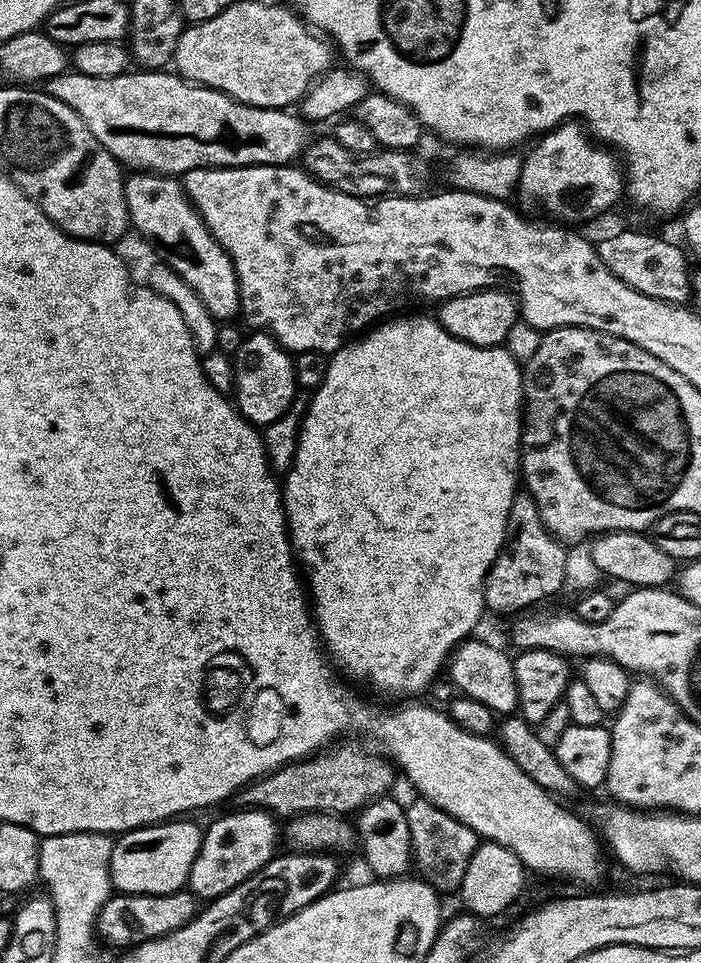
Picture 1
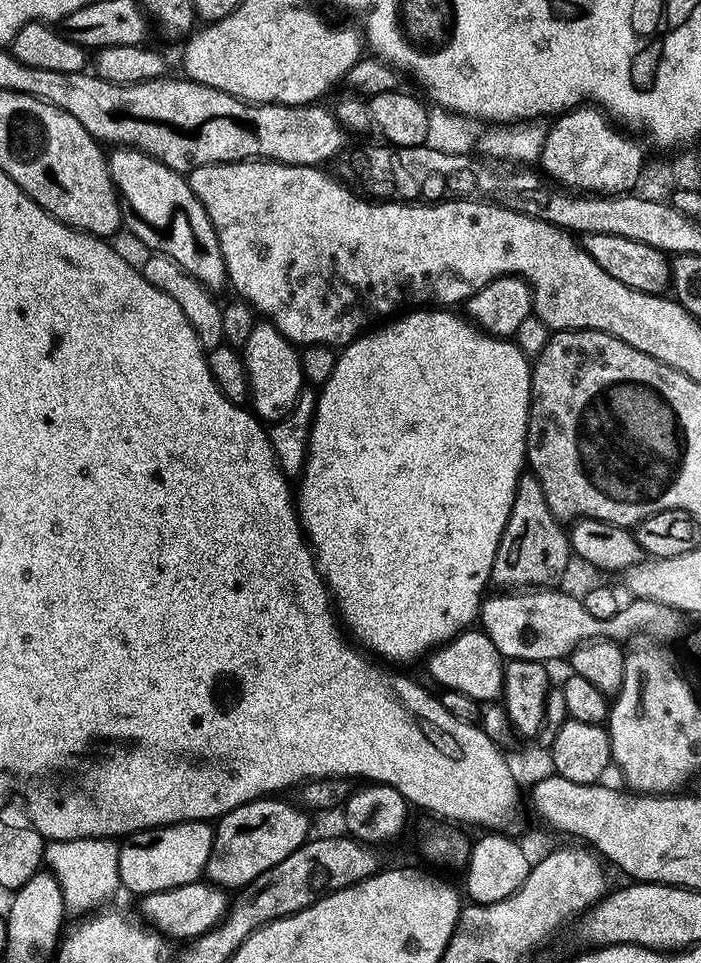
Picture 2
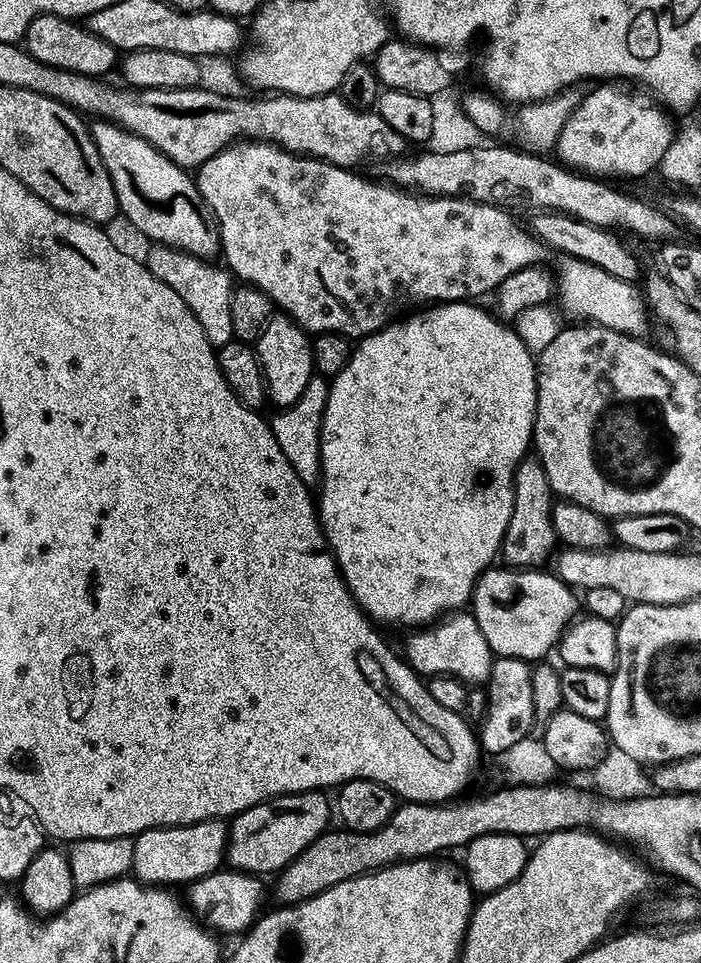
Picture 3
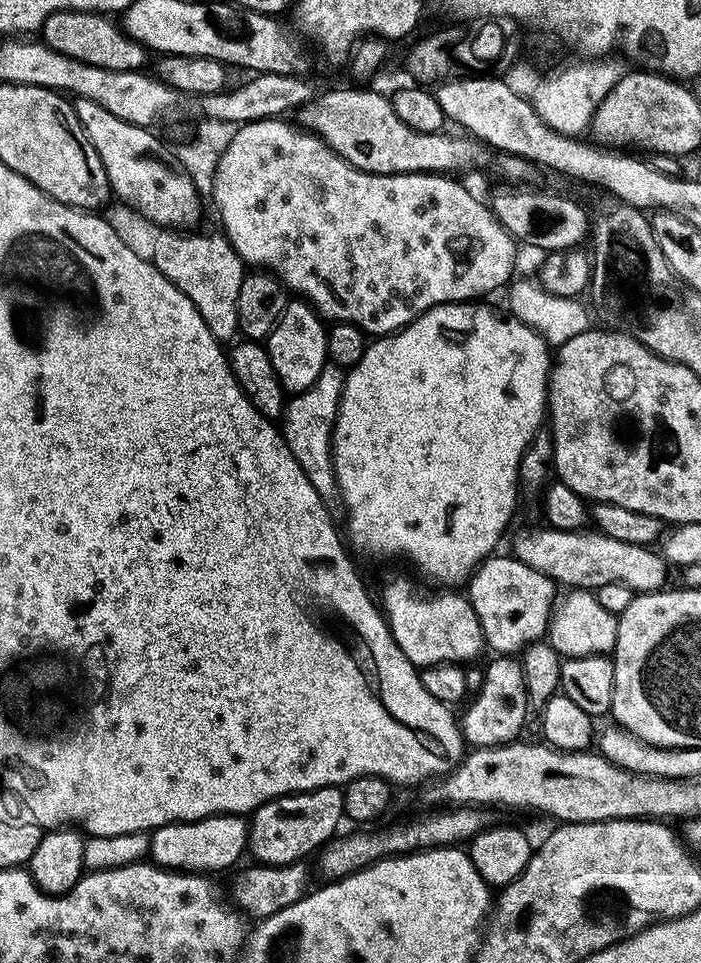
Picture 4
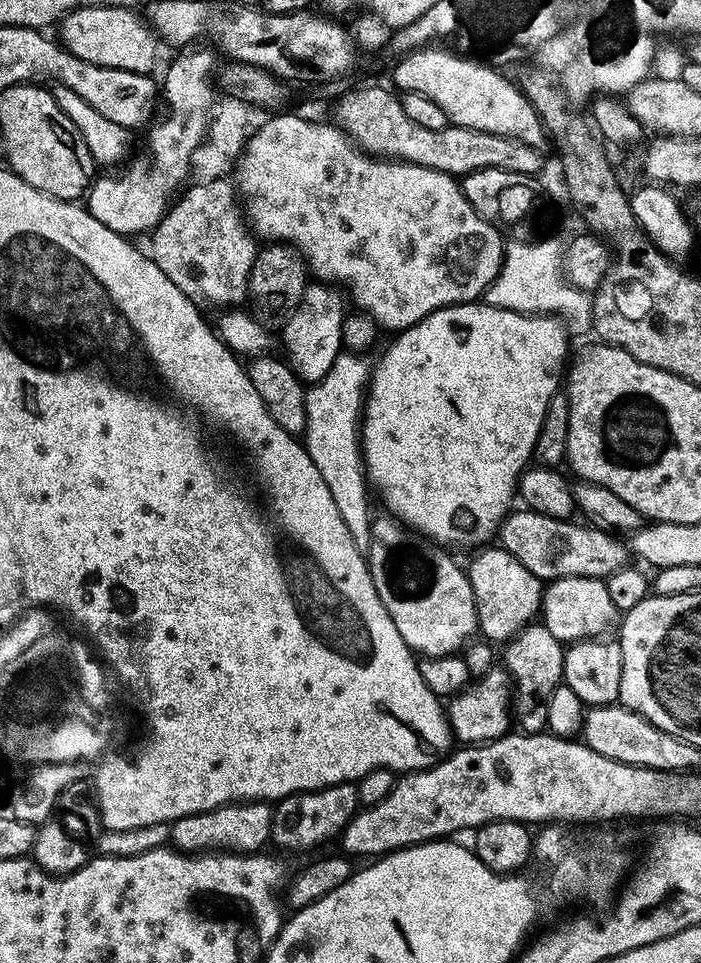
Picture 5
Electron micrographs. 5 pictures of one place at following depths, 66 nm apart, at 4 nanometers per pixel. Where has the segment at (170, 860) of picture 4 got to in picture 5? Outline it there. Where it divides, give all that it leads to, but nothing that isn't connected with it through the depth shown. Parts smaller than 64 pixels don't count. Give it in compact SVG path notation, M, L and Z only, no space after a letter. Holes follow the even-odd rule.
M237 802L224 804L209 812L199 812L170 825L170 844L173 849L199 854L209 850L227 850L241 854L256 854L272 833L273 809L264 802Z

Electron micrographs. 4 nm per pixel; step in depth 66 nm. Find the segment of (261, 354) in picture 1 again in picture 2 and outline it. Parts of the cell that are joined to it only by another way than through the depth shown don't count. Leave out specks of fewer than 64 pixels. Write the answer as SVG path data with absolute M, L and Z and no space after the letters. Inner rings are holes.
M258 322L242 349L244 372L248 376L250 408L261 421L275 422L286 418L298 402L298 394L306 387L297 345L287 340L274 325Z

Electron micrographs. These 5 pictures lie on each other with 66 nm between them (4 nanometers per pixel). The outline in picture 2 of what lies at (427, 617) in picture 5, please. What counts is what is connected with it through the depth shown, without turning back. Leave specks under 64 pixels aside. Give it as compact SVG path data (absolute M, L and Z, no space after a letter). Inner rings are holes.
M465 630L453 640L435 649L427 657L428 672L445 689L461 692L477 702L485 700L499 701L504 690L505 657L501 656L498 646L482 630Z

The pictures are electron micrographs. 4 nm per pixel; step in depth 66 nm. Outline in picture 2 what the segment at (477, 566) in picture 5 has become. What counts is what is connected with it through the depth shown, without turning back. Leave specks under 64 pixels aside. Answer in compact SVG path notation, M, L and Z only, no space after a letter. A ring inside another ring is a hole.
M552 586L546 588L529 588L527 590L500 590L495 593L497 596L489 595L487 599L481 603L480 614L478 617L479 627L486 633L486 635L488 635L490 642L494 642L494 646L498 646L501 656L507 658L508 660L539 660L541 662L549 662L548 660L560 660L563 656L565 659L571 657L574 649L581 643L581 641L593 635L591 632L592 627L594 627L594 621L590 614L586 614L583 599L581 599L579 595L571 596L568 592L556 591L560 590L557 590Z

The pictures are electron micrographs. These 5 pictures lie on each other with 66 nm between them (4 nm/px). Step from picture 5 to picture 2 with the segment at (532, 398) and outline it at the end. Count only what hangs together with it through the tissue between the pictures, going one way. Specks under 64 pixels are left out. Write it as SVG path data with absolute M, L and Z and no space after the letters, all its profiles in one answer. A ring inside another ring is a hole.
M452 310L412 311L404 314L409 316L396 318L401 320L388 322L393 324L385 328L365 331L339 349L333 372L316 398L316 414L308 434L304 471L298 480L300 526L307 533L309 545L322 569L324 582L347 635L373 657L384 662L393 660L396 666L404 666L400 664L416 660L419 656L427 657L458 633L471 629L479 617L480 605L486 596L484 587L489 587L492 579L498 542L502 538L502 530L506 530L510 506L514 506L515 488L526 468L528 415L532 405L532 364L511 339L487 335L463 315L455 316Z

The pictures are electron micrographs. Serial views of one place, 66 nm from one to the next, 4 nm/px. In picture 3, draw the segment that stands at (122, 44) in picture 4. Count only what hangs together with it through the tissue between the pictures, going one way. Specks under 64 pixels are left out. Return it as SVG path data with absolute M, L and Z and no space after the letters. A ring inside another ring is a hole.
M47 12L36 16L34 22L30 22L26 33L26 51L38 62L46 66L61 68L67 72L77 72L83 76L104 78L104 75L114 69L118 64L118 50L98 34L94 34L83 23L67 16L55 16Z

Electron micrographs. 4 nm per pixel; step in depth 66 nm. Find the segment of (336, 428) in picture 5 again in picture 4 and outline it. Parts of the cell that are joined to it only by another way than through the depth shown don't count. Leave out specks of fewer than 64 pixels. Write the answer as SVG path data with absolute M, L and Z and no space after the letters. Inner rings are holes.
M325 366L322 374L304 392L295 393L287 401L282 413L282 431L284 441L294 454L298 466L310 478L310 486L318 490L325 504L332 506L337 503L336 475L332 469L332 424L336 421L336 405L340 403L340 392L344 389L345 373L336 366Z

